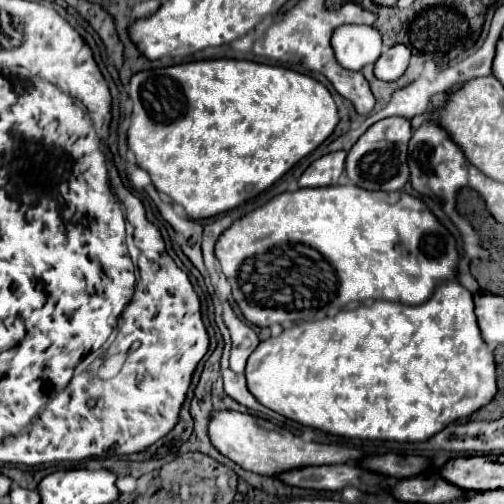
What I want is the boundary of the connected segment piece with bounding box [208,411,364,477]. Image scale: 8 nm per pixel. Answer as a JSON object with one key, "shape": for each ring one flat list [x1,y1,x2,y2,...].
{"shape":[[214,411,210,419,210,441,212,445,232,459,236,465,240,465,246,471,276,477,284,471,292,471,298,467,318,467,318,465,342,465,342,463,358,463,362,461,364,453,340,445,324,445,324,443,306,443,302,447,302,439,292,435,290,431,272,425,266,419,248,415,248,413,236,413,236,411]]}

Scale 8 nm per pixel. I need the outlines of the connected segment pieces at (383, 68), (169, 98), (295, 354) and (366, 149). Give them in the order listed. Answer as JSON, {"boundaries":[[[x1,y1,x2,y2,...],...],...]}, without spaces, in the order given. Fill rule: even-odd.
{"boundaries":[[[394,45,380,55,374,65,374,73,382,81,396,81,404,75,410,61,410,49,406,45]],[[210,59,210,61,190,61,190,63,180,63,180,65,172,65,172,67,162,67,162,69,150,69,150,71,140,71,130,79,128,85,128,95,134,103,132,109,132,123,130,123,130,131,128,131,128,147,134,151,136,155,136,163,138,167,146,169,152,177,154,187,160,193,166,193,174,203,182,205,186,215,190,219,208,219,220,213,226,213,238,205,242,205,244,201,256,197,258,193,266,191,268,187,272,187,284,173,288,173,302,157,306,157,308,153,312,153,322,141,326,141,332,131,336,129,340,117,338,117,338,107,334,103,332,93,326,89,326,85,322,85,320,81,316,81,310,75,302,75,296,73,292,69,286,67,272,67,272,65,264,65,264,63,254,63,254,61,244,61,244,59]],[[454,281,440,283,440,287,434,291,434,295,422,305,402,305,402,303,390,303,390,301,379,301,378,299,350,301,344,307,336,309,336,313,330,313,330,317,326,317,326,319,320,319,320,321,314,321,314,323,302,323,302,325,294,325,290,329,284,329,280,337,270,337,256,347,256,351,250,355,248,365,246,365,246,379,248,379,250,393,258,401,262,401,264,407,284,415,286,419,300,423,300,425,314,427,314,429,320,429,324,433,332,433,332,435,340,435,340,437,400,441,400,443,426,441,434,433,442,431,446,425,450,425,458,419,470,417,472,413,482,409,482,405,488,405,494,399,494,393,498,389,496,387,496,365,494,365,492,347,486,345,486,341,482,341,482,335,480,335,480,329,478,329,478,323,476,323,476,315,474,315,472,293,468,289,464,289,460,283,454,283]],[[386,117,376,121,350,149,346,159,346,175,350,181,362,189,370,191,400,191,408,177,408,141,412,137,412,127,408,119,402,117]]]}

